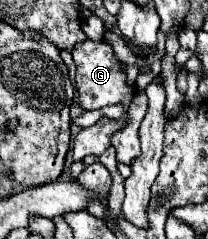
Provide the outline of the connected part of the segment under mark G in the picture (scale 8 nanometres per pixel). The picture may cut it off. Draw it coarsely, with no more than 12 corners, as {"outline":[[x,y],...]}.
{"outline":[[105,40],[75,44],[81,108],[123,102],[121,62]]}

